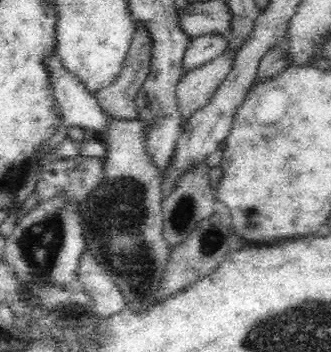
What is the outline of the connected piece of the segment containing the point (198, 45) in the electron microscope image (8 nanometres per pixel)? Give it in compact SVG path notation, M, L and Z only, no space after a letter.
M201 35L188 39L185 50L181 54L183 71L189 72L209 64L214 58L219 57L225 48L225 38L222 35Z

